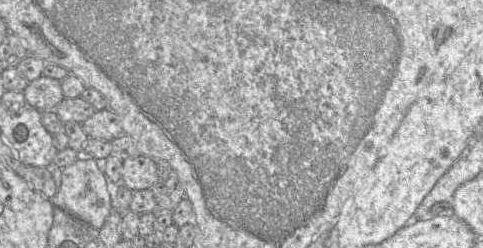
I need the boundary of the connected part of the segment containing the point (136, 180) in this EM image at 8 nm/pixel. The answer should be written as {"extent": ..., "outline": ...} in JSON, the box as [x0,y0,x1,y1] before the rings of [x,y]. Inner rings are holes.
{"extent":[121,155,158,191],"outline":[[[139,155],[123,161],[121,183],[132,191],[150,189],[158,181],[156,161]]]}

